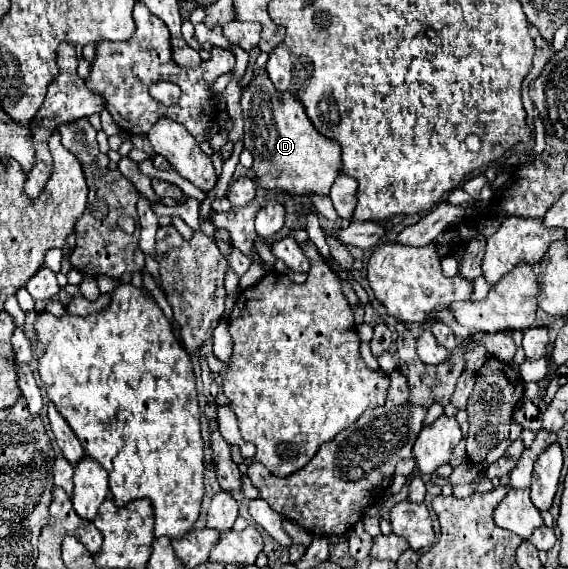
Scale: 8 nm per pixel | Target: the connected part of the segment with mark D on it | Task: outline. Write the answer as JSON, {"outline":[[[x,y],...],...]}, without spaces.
{"outline":[[[255,76],[241,96],[245,118],[245,148],[253,154],[253,170],[263,188],[285,190],[291,196],[329,196],[331,184],[341,172],[341,146],[319,132],[309,122],[303,106],[293,94],[277,96],[267,76]]]}

